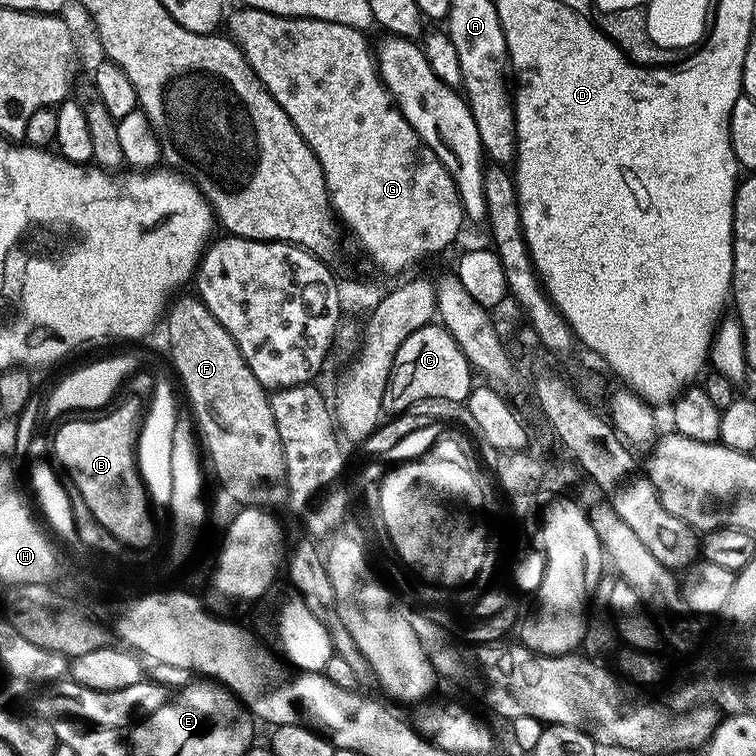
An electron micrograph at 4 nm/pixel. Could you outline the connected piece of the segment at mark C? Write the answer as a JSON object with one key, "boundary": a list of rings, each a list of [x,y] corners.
{"boundary":[[[433,322],[414,330],[402,346],[398,346],[398,354],[394,354],[394,362],[390,370],[390,378],[386,382],[386,394],[382,394],[382,406],[385,413],[399,412],[404,414],[408,407],[422,398],[444,398],[451,402],[467,401],[474,387],[474,369],[462,354],[458,342],[439,323]]]}

